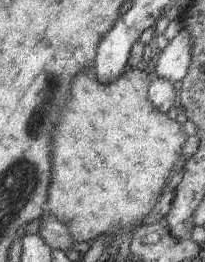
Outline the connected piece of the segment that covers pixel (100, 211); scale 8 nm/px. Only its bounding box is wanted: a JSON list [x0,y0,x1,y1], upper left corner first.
[46,64,187,242]

